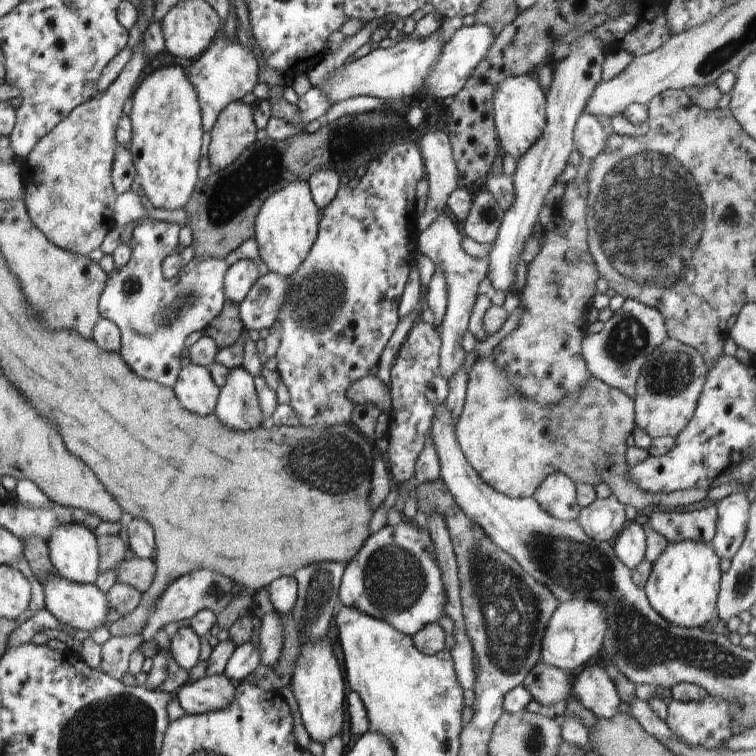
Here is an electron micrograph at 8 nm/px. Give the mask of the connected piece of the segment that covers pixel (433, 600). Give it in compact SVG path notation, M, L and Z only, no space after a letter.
M406 520L396 526L385 525L371 534L359 548L357 555L345 563L339 586L339 600L344 607L357 608L360 612L386 621L402 634L412 636L427 624L436 623L445 614L447 594L441 579L435 548L426 529Z

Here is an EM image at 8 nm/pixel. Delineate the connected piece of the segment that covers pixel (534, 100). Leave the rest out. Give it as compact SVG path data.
M536 75L508 77L495 88L493 117L502 155L518 160L543 133L546 124L546 95Z

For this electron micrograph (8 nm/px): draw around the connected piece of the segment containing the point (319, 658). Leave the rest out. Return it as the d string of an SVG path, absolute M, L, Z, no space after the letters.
M327 637L319 641L306 639L301 644L301 655L291 674L291 690L298 703L302 724L310 738L326 742L332 735L338 735L344 720L344 681L332 645Z

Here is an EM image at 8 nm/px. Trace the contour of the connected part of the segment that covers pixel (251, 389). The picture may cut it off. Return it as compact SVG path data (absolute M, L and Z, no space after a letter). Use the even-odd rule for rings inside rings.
M243 366L229 370L214 413L224 426L232 430L253 431L261 426L262 411L253 376Z

